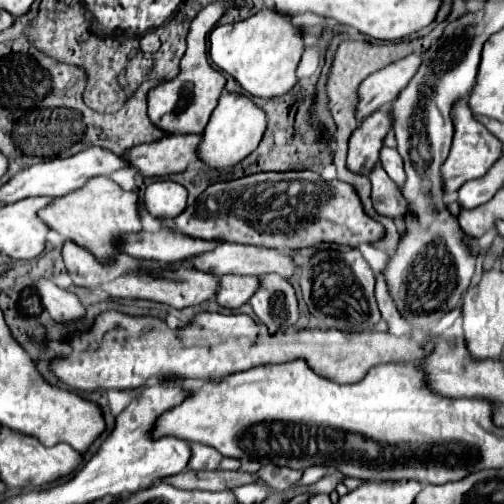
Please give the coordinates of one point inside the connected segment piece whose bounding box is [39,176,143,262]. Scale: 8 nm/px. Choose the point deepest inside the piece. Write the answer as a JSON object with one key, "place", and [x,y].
{"place":[95,217]}

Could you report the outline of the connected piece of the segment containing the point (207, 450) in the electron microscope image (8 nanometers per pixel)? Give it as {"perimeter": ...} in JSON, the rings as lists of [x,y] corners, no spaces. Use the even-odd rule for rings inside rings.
{"perimeter":[[[191,444],[191,460],[189,460],[189,468],[191,470],[215,470],[219,468],[219,460],[223,456],[219,456],[219,452],[215,452],[215,448],[205,446],[205,444]]]}

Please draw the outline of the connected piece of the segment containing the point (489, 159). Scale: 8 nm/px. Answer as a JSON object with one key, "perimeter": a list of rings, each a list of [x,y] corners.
{"perimeter":[[[463,100],[455,106],[453,118],[455,118],[455,136],[453,136],[453,144],[451,144],[451,156],[441,166],[447,192],[455,192],[465,182],[481,178],[503,156],[503,142],[499,138],[495,138],[483,124],[479,124],[471,116],[471,108],[463,106]]]}

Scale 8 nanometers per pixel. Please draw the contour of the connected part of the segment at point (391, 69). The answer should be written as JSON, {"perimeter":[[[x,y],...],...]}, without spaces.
{"perimeter":[[[409,54],[401,60],[395,60],[387,64],[385,68],[373,72],[369,78],[363,80],[359,88],[359,106],[357,106],[357,118],[363,120],[371,112],[387,106],[399,92],[409,84],[409,80],[419,70],[421,56]]]}

